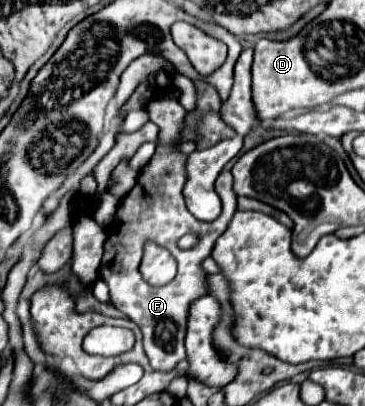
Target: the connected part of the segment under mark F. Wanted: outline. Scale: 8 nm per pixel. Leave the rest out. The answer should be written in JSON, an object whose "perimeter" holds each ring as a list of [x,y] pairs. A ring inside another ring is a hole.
{"perimeter":[[[159,98],[147,104],[147,114],[149,120],[153,120],[159,126],[157,150],[151,156],[151,160],[139,170],[137,186],[133,186],[133,190],[125,198],[121,198],[113,214],[115,220],[111,220],[111,224],[107,226],[107,240],[99,264],[99,278],[107,282],[115,308],[121,310],[127,318],[131,318],[141,328],[143,346],[151,366],[159,372],[169,372],[179,360],[183,360],[183,340],[185,340],[189,306],[197,298],[209,294],[207,272],[201,268],[201,262],[211,256],[215,240],[223,234],[223,230],[231,222],[237,210],[237,194],[233,192],[231,172],[223,172],[215,184],[223,200],[221,216],[213,222],[195,220],[195,216],[187,210],[183,200],[183,186],[187,182],[187,170],[185,170],[187,154],[179,152],[177,148],[183,136],[187,112],[179,104],[179,100]],[[187,232],[199,234],[199,246],[191,250],[181,250],[177,246],[177,240]],[[147,242],[155,242],[167,248],[171,256],[177,260],[177,276],[165,286],[151,286],[141,278],[139,264],[143,258],[143,246]]]}

